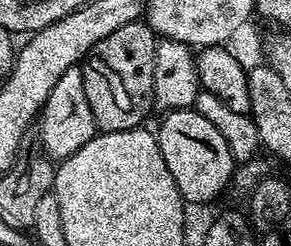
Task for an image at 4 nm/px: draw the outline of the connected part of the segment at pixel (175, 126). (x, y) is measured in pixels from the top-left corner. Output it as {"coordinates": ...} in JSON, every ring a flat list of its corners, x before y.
{"coordinates":[[178,108,175,112,168,112,162,117,164,120,157,127,157,139,161,158,165,158,165,166,169,166,169,174,173,174,173,182,177,182,177,190,183,195,184,201,191,204,207,204,215,200,227,188,227,183,232,183,237,172,237,161,233,154,229,154,229,145,225,138,209,118,201,118,201,114,194,108]]}

